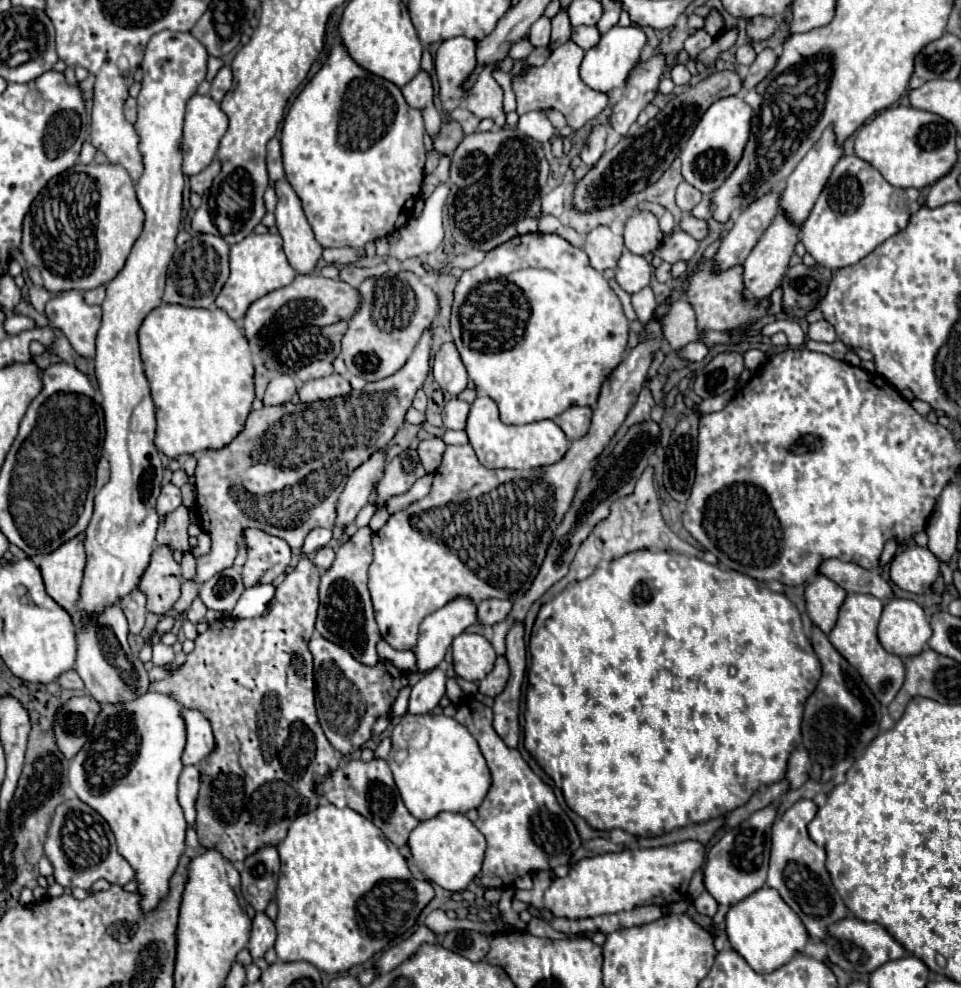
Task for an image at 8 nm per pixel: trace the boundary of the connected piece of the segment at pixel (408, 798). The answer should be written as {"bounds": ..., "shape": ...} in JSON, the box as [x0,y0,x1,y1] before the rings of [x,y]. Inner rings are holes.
{"bounds":[389,713,491,821],"shape":[[[407,713],[393,727],[391,741],[393,747],[389,753],[389,765],[401,799],[413,817],[425,821],[441,811],[467,813],[469,809],[477,809],[483,803],[491,787],[487,761],[481,755],[473,735],[453,717],[443,713]],[[419,733],[423,733],[423,737],[427,735],[427,739],[423,741]]]}

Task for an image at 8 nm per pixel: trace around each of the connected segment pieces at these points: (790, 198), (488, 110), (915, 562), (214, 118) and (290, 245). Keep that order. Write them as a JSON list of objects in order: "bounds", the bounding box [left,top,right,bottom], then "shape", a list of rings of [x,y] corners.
[{"bounds":[779,127,843,225],"shape":[[[827,127],[827,129],[823,131],[821,139],[811,147],[811,151],[803,157],[803,161],[801,161],[801,163],[795,167],[795,171],[789,175],[789,179],[787,179],[787,183],[785,183],[785,189],[783,189],[783,193],[781,193],[781,205],[779,205],[779,207],[781,207],[797,225],[801,225],[801,223],[807,219],[807,215],[811,213],[811,209],[813,209],[813,205],[815,205],[819,193],[823,191],[823,187],[825,187],[825,183],[827,183],[827,179],[829,179],[833,167],[837,165],[837,161],[839,161],[841,157],[843,157],[843,147],[837,143],[837,137],[835,137],[833,127]]]},{"bounds":[463,67,505,127],"shape":[[[485,67],[473,85],[473,89],[467,93],[463,105],[475,113],[479,119],[493,119],[499,127],[505,125],[505,113],[503,113],[503,89],[493,79],[493,67]]]},{"bounds":[891,545,939,593],"shape":[[[907,545],[907,549],[895,555],[891,565],[891,581],[909,593],[927,591],[939,575],[939,559],[919,545]]]},{"bounds":[183,95,227,177],"shape":[[[193,95],[187,103],[185,113],[185,129],[183,129],[183,173],[187,177],[201,173],[215,157],[221,137],[227,131],[227,115],[221,111],[219,103],[215,103],[209,95]]]},{"bounds":[275,179,323,275],"shape":[[[279,179],[275,183],[275,193],[275,223],[279,235],[283,237],[285,255],[295,271],[303,275],[313,273],[315,263],[323,253],[323,247],[317,243],[313,235],[313,229],[301,207],[301,199],[297,197],[287,179]]]}]

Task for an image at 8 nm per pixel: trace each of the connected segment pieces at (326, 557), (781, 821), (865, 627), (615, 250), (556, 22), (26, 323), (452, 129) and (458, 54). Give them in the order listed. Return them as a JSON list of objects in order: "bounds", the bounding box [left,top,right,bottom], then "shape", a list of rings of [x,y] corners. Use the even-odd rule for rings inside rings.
[{"bounds":[313,547,335,569],"shape":[[[323,547],[321,551],[315,553],[313,557],[313,563],[319,567],[319,569],[329,569],[333,565],[333,559],[335,559],[335,551],[331,547]]]},{"bounds":[767,799,847,941],"shape":[[[799,799],[793,807],[789,807],[781,817],[775,819],[771,827],[771,859],[767,885],[773,887],[793,911],[797,911],[811,939],[823,941],[827,927],[843,919],[847,915],[847,909],[837,889],[831,885],[829,873],[825,869],[825,851],[817,847],[807,835],[807,823],[815,817],[815,813],[817,805],[813,801]]]},{"bounds":[829,593,905,705],"shape":[[[869,593],[847,595],[843,605],[839,607],[837,623],[829,631],[829,641],[859,671],[867,687],[873,691],[875,699],[881,705],[889,705],[895,699],[897,691],[901,689],[901,683],[905,679],[905,667],[903,667],[901,657],[887,653],[877,639],[877,623],[879,623],[881,611],[883,611],[883,601]]]},{"bounds":[583,225,623,271],"shape":[[[599,225],[587,235],[583,249],[589,255],[591,267],[605,271],[609,267],[617,267],[617,261],[623,253],[623,237],[615,235],[609,227]]]},{"bounds":[551,9,571,49],"shape":[[[563,9],[561,13],[557,13],[553,19],[551,19],[551,23],[553,23],[553,31],[551,31],[551,49],[555,49],[557,45],[561,45],[561,43],[565,43],[565,41],[569,41],[569,37],[571,37],[571,23],[569,23],[569,15],[567,15],[567,9]]]},{"bounds":[5,315,35,335],"shape":[[[11,315],[5,321],[5,331],[11,335],[17,335],[17,333],[33,329],[33,327],[35,327],[35,321],[31,317],[25,317],[25,315]]]},{"bounds":[433,111,465,157],"shape":[[[441,111],[441,129],[439,133],[433,137],[433,147],[441,157],[451,157],[451,153],[457,149],[457,145],[461,143],[461,139],[465,137],[461,125],[451,119],[445,111]]]},{"bounds":[435,37,475,111],"shape":[[[451,37],[445,39],[435,55],[435,71],[441,87],[441,101],[447,111],[453,111],[463,91],[463,81],[473,73],[475,61],[475,41],[467,37]]]}]

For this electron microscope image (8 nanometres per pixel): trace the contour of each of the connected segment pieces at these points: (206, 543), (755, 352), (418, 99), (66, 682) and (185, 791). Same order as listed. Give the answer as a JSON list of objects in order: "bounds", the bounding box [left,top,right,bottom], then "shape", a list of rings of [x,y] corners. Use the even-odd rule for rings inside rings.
[{"bounds":[191,531,211,559],"shape":[[[203,531],[203,533],[197,537],[197,545],[191,547],[191,555],[193,555],[195,559],[199,559],[201,555],[209,553],[209,547],[211,547],[211,539],[209,539],[209,535]]]},{"bounds":[745,349,765,371],"shape":[[[751,349],[751,351],[745,353],[745,367],[755,371],[763,363],[763,359],[765,359],[765,355],[759,349]]]},{"bounds":[403,71,435,117],"shape":[[[419,71],[403,89],[403,97],[405,101],[415,107],[421,109],[423,115],[433,117],[435,115],[435,107],[433,107],[433,83],[431,83],[431,75],[427,71]]]},{"bounds":[57,671,85,689],"shape":[[[67,671],[67,673],[63,673],[57,683],[59,683],[61,687],[65,687],[65,689],[85,689],[83,679],[77,675],[77,671]]]},{"bounds":[179,765,199,827],"shape":[[[189,765],[183,769],[183,773],[179,775],[179,805],[185,813],[187,819],[187,827],[195,827],[195,801],[197,801],[197,793],[199,793],[199,769]]]}]

